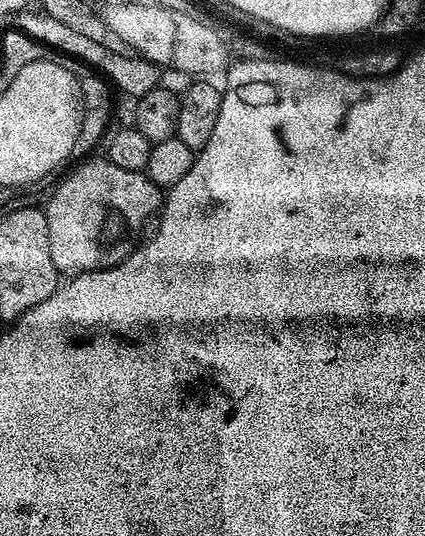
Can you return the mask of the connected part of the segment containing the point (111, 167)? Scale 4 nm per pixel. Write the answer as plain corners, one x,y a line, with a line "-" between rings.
105,158
90,160
87,164
80,165
67,180
59,182
58,189
50,196
50,201
44,204
52,262
56,262
59,273
67,277
116,266
130,255
135,243
134,235
145,226
146,219
153,212
155,215
161,209
163,203
163,189
152,183
145,172
124,170

